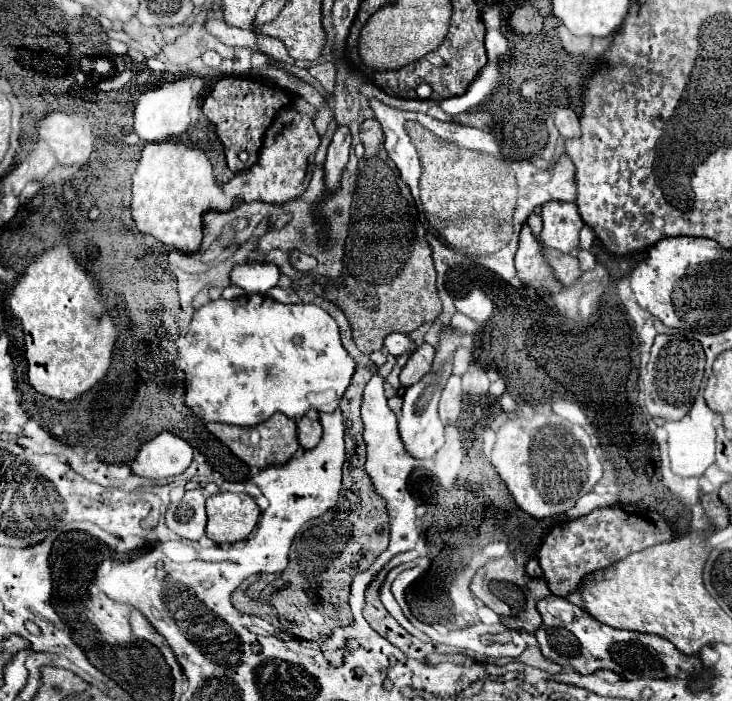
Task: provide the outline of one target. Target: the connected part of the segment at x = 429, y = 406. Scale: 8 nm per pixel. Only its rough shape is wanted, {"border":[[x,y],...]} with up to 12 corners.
{"border":[[444,329],[432,371],[408,387],[398,415],[406,451],[428,459],[444,445],[438,399],[452,351],[472,335]]}

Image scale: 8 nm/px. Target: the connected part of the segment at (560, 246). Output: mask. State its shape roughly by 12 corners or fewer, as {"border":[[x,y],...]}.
{"border":[[576,203],[542,205],[546,247],[572,253],[584,221]]}

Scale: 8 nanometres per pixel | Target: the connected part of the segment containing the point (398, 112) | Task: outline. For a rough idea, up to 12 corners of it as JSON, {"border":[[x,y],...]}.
{"border":[[370,97],[384,147],[414,199],[420,193],[420,157],[406,121],[420,113],[392,109]]}

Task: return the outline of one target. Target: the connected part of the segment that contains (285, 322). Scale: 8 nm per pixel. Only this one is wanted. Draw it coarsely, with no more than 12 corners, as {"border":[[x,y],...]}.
{"border":[[268,295],[210,301],[180,347],[204,423],[332,413],[336,321]]}

